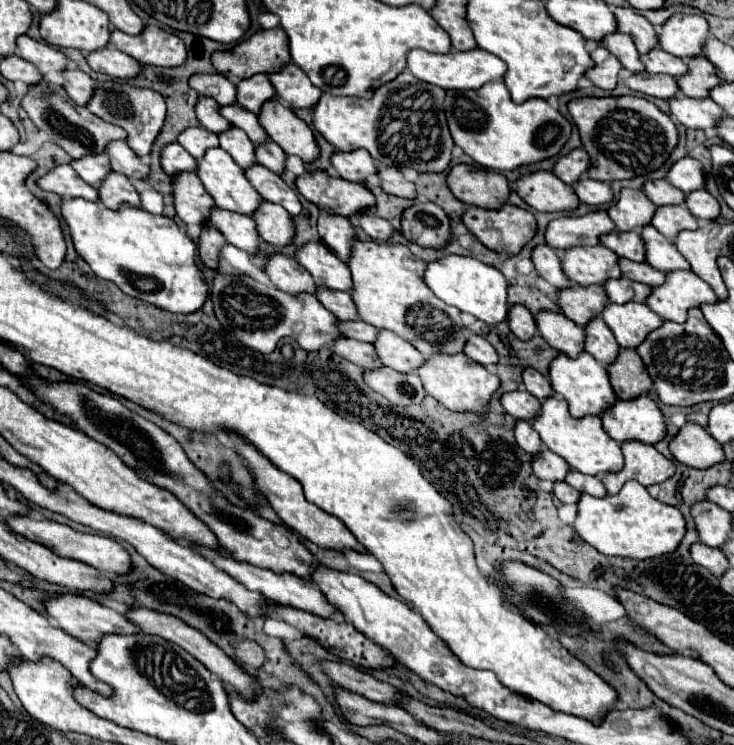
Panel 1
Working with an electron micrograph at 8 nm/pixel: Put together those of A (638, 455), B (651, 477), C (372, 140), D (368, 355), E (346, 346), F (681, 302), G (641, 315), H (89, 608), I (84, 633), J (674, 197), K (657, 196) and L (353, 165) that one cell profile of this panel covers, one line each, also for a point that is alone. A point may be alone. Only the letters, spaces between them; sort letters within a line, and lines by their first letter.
A B
C
D E
F
G
H I
J K
L

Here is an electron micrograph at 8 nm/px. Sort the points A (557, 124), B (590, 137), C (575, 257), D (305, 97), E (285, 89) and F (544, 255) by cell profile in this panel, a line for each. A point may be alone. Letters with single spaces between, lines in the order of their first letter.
A
B
C
D E
F

